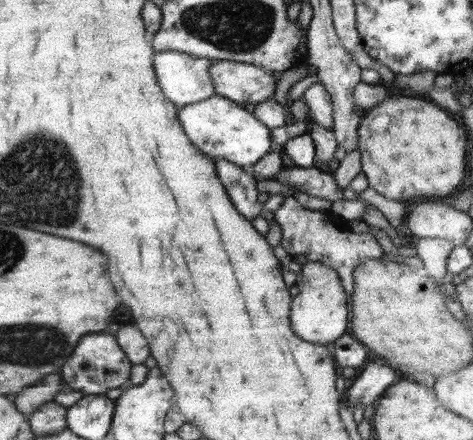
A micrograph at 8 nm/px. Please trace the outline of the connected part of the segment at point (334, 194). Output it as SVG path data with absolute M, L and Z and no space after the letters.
M287 167L286 170L279 171L271 179L284 183L293 191L302 191L312 197L321 197L332 203L344 199L343 189L340 189L333 174L318 167Z

